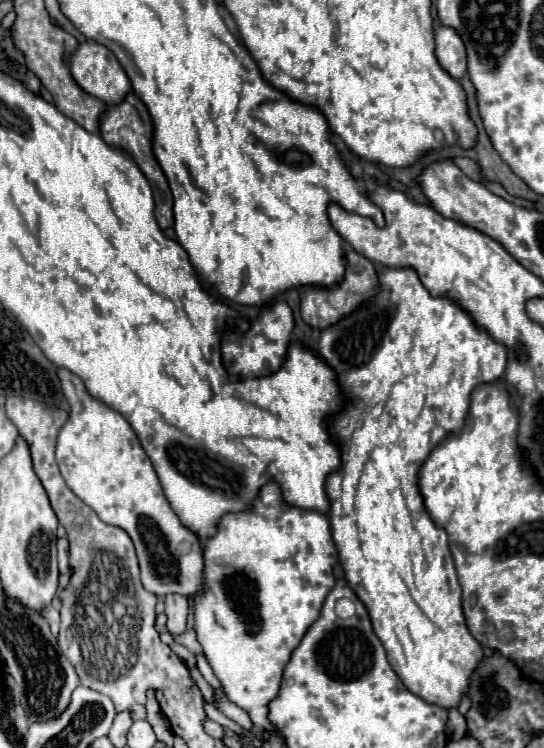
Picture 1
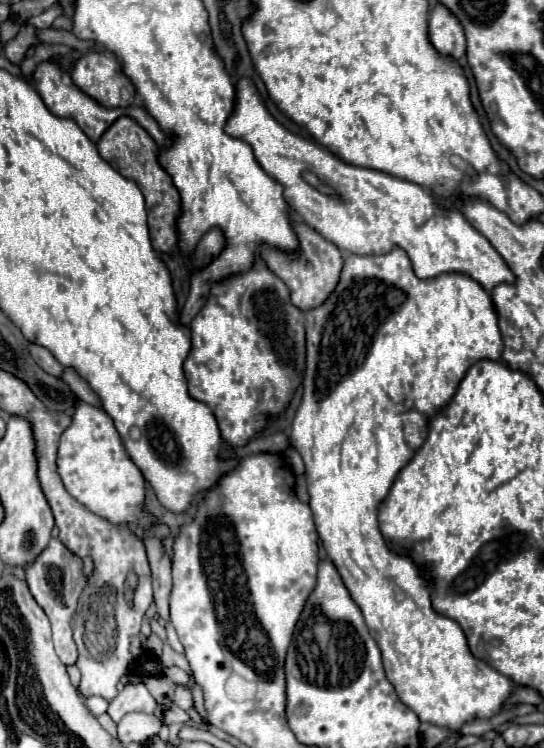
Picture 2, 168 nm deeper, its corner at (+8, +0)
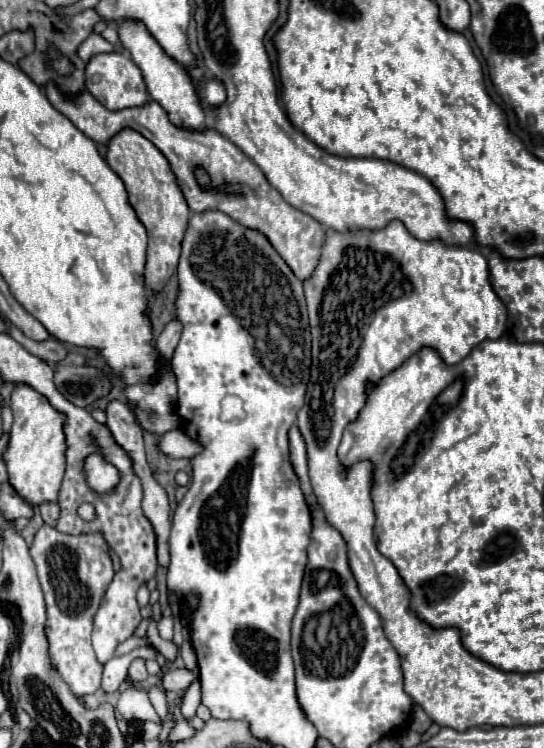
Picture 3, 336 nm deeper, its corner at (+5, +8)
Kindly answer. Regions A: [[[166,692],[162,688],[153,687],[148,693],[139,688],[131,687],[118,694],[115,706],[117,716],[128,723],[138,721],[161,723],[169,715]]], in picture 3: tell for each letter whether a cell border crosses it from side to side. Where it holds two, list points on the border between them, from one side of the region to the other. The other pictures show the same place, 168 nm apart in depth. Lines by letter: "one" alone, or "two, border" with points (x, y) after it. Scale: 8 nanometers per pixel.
A: two, border (148, 693), (148, 699), (161, 721)

